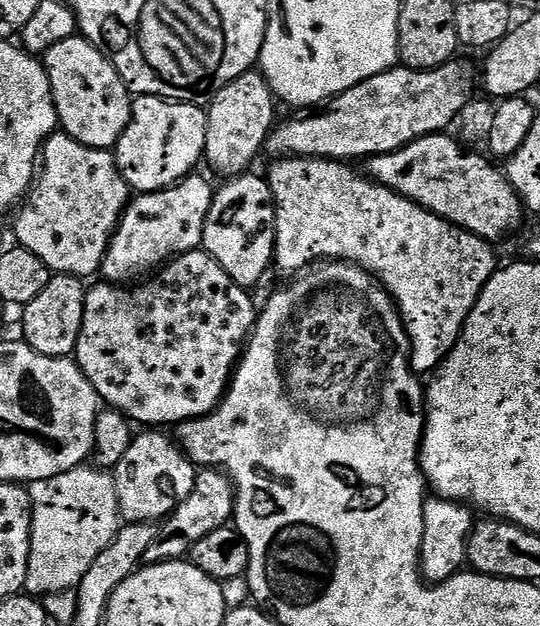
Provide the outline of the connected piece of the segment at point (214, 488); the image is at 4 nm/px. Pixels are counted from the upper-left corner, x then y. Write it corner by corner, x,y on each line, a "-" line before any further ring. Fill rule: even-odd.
201,467
196,473
194,490
190,490
190,498
182,502
157,527
156,536
146,546
144,564
161,564
171,560
183,560
189,555
192,547
200,539
218,530
229,527
236,510
236,489
228,473
219,468

